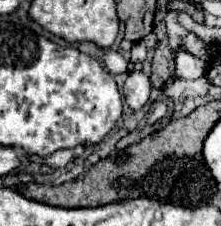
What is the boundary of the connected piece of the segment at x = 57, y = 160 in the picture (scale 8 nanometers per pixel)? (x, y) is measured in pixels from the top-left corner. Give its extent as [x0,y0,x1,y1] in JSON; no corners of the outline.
[30,146,84,168]

